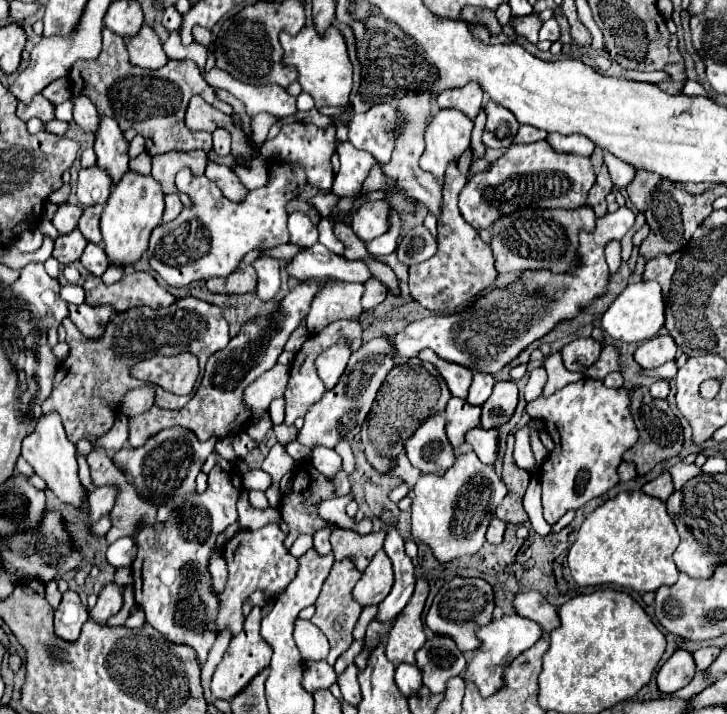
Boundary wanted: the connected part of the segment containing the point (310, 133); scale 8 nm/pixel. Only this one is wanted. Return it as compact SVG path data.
M290 123L290 125L282 125L280 133L260 147L260 153L266 161L272 159L272 155L274 155L274 157L284 159L284 161L300 163L306 169L308 183L312 187L316 187L320 191L330 191L332 183L334 183L334 171L330 165L330 157L336 151L334 141L336 141L336 127L320 129L312 123Z

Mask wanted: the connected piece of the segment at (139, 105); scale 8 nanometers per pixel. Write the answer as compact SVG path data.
M108 29L102 31L102 51L96 59L78 59L70 71L70 81L74 87L80 87L88 99L98 107L98 113L118 121L120 129L134 129L146 141L152 139L152 153L166 151L192 151L212 149L210 133L194 133L184 125L184 113L192 95L202 95L206 103L214 105L222 113L232 113L228 103L216 99L214 89L204 83L194 61L168 61L162 69L142 69L128 63L128 51L124 39Z

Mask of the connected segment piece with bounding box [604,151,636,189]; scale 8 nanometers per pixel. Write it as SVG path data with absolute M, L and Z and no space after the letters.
M604 151L604 163L608 165L608 171L610 171L610 177L612 177L614 185L618 185L620 189L626 189L628 183L632 183L634 175L636 175L636 169L630 163L624 163L624 161L616 159L608 151Z

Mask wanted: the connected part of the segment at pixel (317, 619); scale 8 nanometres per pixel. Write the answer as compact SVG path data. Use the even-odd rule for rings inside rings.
M344 559L342 563L334 563L334 567L332 567L328 579L324 581L322 593L320 593L318 601L316 601L316 613L314 613L314 617L312 617L310 621L312 621L312 623L328 637L328 641L330 641L330 653L328 653L328 657L326 657L326 661L328 661L330 665L334 665L336 659L338 659L344 651L348 651L348 647L350 647L352 641L354 641L354 639L352 639L352 631L354 631L354 627L356 627L356 619L360 617L362 605L354 601L354 597L352 597L352 587L354 587L356 581L360 579L360 575L362 575L362 573L356 571L356 567L352 565L352 561L348 561L348 559Z

